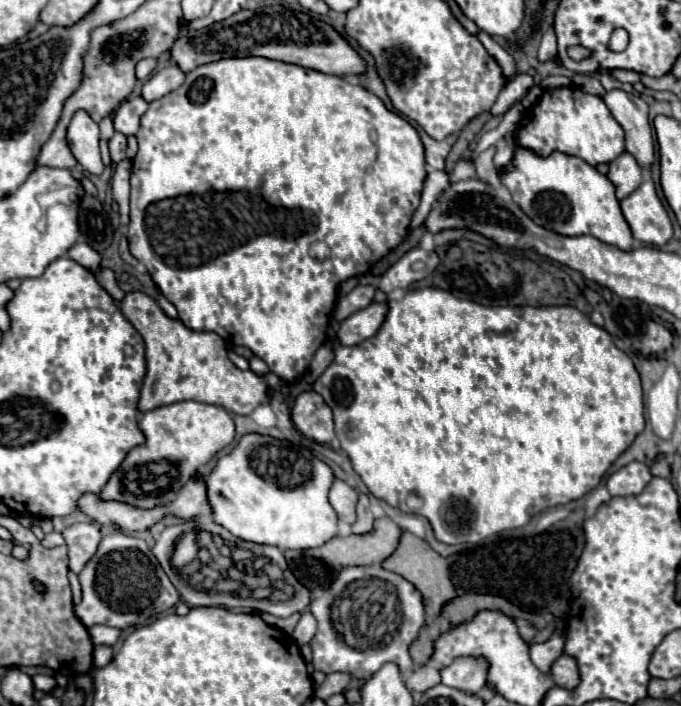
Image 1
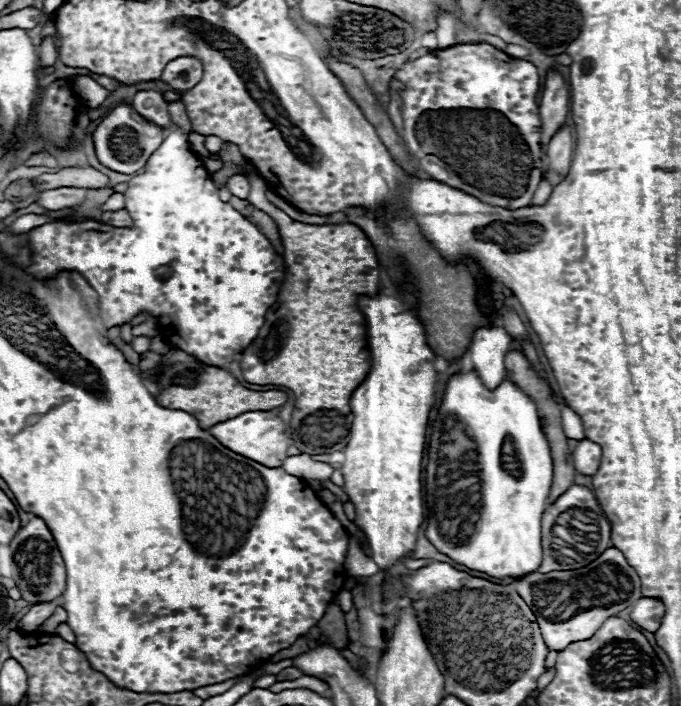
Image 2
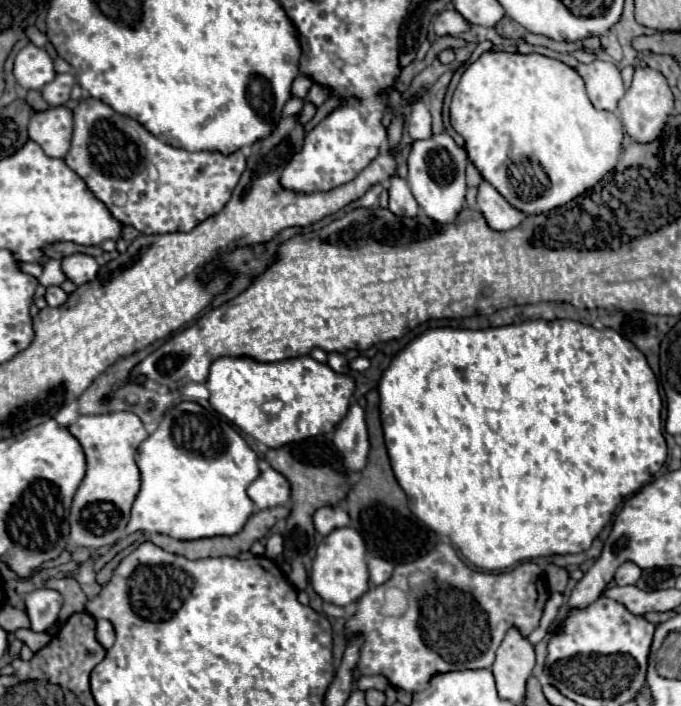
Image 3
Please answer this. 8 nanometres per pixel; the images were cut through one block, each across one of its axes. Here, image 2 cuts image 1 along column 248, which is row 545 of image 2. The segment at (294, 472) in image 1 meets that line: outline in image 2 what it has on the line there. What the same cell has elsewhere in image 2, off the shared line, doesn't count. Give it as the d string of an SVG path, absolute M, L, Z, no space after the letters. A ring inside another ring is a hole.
M468 372L468 374L456 374L450 378L446 392L444 392L444 400L438 406L438 422L430 422L428 426L428 464L426 464L426 512L428 512L428 528L426 528L426 536L428 540L436 546L438 552L450 556L454 562L468 566L470 570L478 570L484 572L488 576L494 578L524 578L530 572L536 572L538 566L542 564L542 540L540 540L540 520L542 514L546 510L546 500L548 500L548 492L552 486L552 456L550 456L550 446L546 440L546 434L542 432L542 424L540 424L540 416L536 410L536 404L520 390L516 388L512 382L502 382L494 392L486 390L484 384L480 382L480 378L476 376L476 372Z

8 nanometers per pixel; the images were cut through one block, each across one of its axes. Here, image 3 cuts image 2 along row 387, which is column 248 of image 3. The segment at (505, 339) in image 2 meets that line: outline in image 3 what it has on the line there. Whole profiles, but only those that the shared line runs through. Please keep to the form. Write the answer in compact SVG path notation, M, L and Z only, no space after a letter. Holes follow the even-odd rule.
M268 468L260 472L260 476L248 486L246 494L254 502L254 506L258 506L258 510L274 508L290 502L290 484L280 472Z

